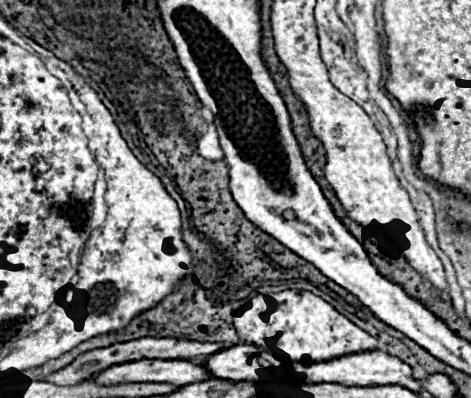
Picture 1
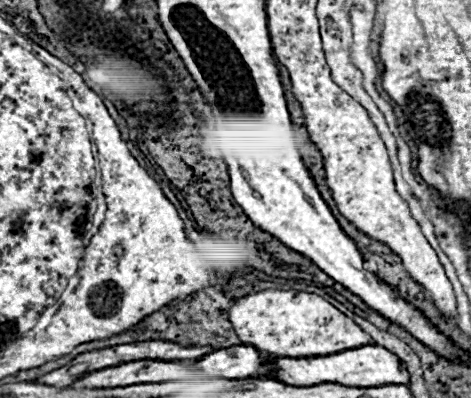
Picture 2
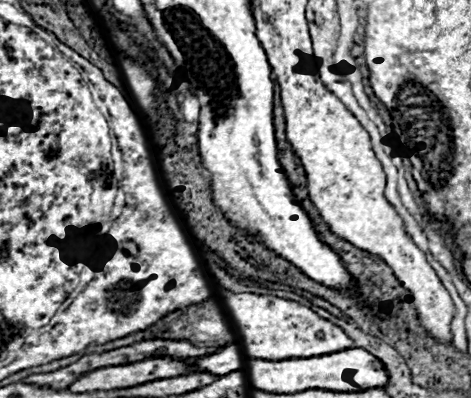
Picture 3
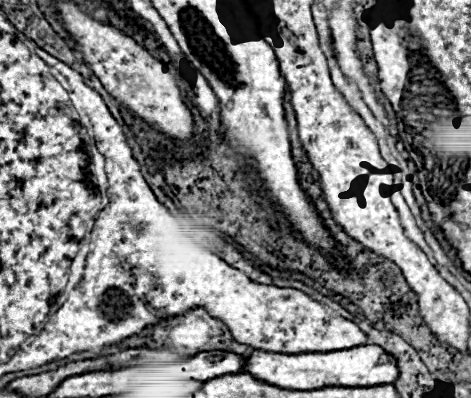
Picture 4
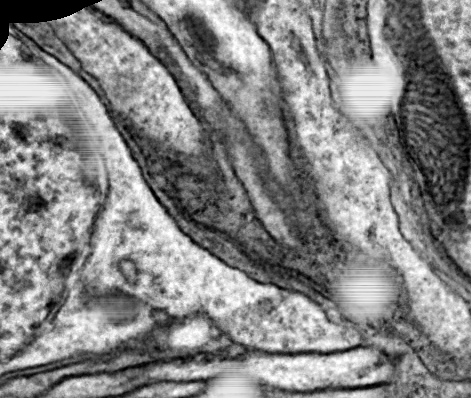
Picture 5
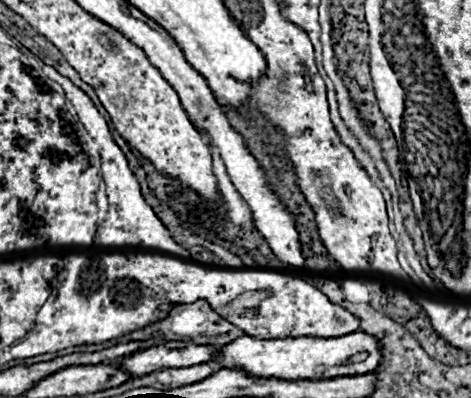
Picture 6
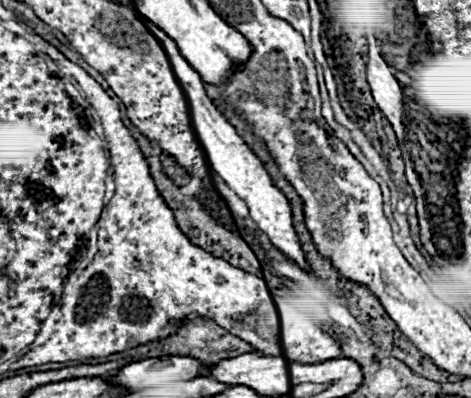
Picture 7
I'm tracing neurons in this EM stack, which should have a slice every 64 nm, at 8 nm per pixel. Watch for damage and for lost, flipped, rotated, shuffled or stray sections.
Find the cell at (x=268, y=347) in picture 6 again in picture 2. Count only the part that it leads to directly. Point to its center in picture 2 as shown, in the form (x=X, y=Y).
(x=370, y=365)

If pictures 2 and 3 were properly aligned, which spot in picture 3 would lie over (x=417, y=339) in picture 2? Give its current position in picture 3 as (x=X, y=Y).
(x=403, y=343)

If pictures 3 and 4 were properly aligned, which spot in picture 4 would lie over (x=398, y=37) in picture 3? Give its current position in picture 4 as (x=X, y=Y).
(x=409, y=34)

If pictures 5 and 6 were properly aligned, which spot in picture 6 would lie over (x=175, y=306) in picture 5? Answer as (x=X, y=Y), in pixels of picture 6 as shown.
(x=176, y=291)

